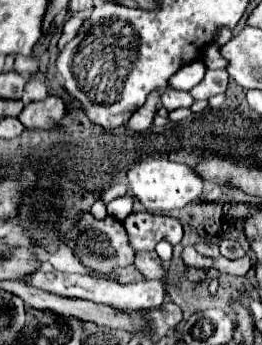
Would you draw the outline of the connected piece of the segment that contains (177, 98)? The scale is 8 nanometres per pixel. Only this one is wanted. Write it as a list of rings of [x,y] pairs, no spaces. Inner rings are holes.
[[[166,87],[162,91],[162,105],[168,109],[168,111],[174,111],[174,109],[180,109],[180,107],[190,107],[194,103],[192,95],[186,93],[186,91],[176,91],[176,89],[170,89]]]

